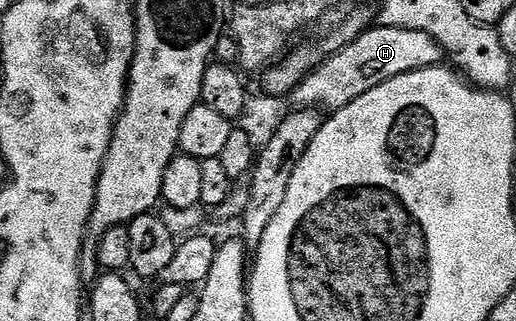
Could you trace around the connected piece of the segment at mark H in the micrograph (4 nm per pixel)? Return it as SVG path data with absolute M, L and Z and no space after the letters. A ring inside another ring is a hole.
M374 25L356 36L348 46L340 48L337 53L324 60L315 71L310 72L294 88L293 106L298 109L325 109L333 113L392 77L400 77L404 73L419 71L425 67L439 66L443 59L442 48L436 40L428 37L428 33Z

